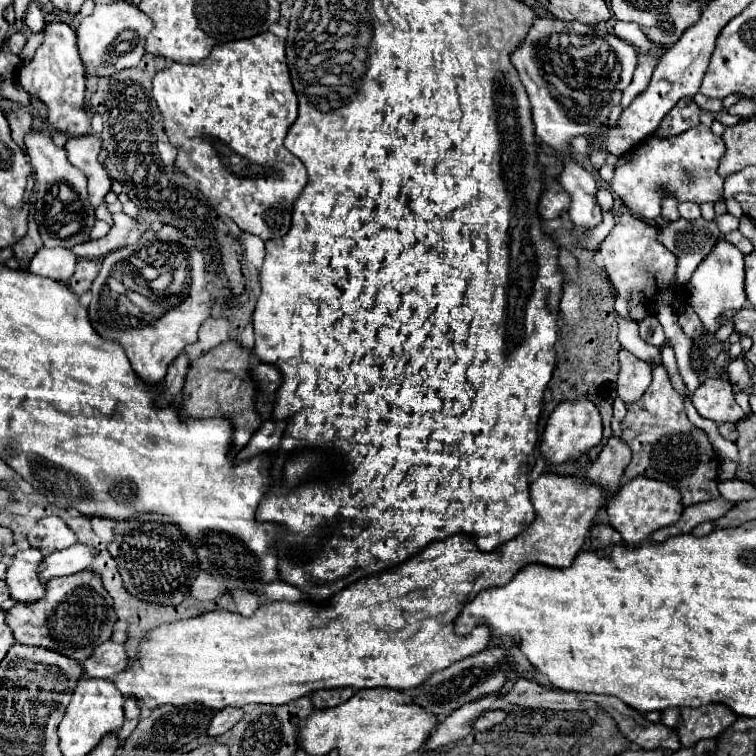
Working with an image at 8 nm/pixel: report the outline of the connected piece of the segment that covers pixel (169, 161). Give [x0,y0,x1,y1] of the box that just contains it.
[157,142,177,166]

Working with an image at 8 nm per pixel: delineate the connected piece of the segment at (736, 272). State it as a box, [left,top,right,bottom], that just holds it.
[687,236,747,334]

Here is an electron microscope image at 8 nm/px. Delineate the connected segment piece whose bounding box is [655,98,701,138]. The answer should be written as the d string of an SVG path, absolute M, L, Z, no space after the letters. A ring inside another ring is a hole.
M681 98L675 104L675 108L671 110L671 114L667 114L667 118L663 118L655 136L665 138L665 136L681 134L681 132L689 130L691 126L701 124L699 116L701 116L701 108L695 104L695 100L693 98Z

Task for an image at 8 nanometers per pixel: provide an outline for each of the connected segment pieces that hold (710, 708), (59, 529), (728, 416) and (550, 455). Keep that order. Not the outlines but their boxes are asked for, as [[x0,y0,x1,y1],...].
[[677,704,735,746],[27,516,77,556],[693,378,745,422],[541,398,603,464]]

